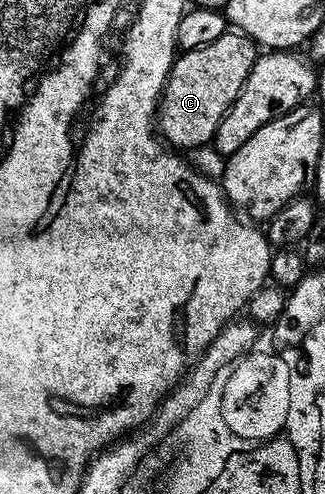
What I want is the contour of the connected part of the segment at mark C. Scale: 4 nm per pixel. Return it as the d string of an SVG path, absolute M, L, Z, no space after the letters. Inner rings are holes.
M227 32L220 40L204 44L204 48L179 53L166 76L166 86L160 91L156 126L161 137L171 147L183 151L209 143L218 133L218 125L229 112L240 88L244 88L244 80L248 80L248 72L252 72L259 53L254 41L241 32Z

